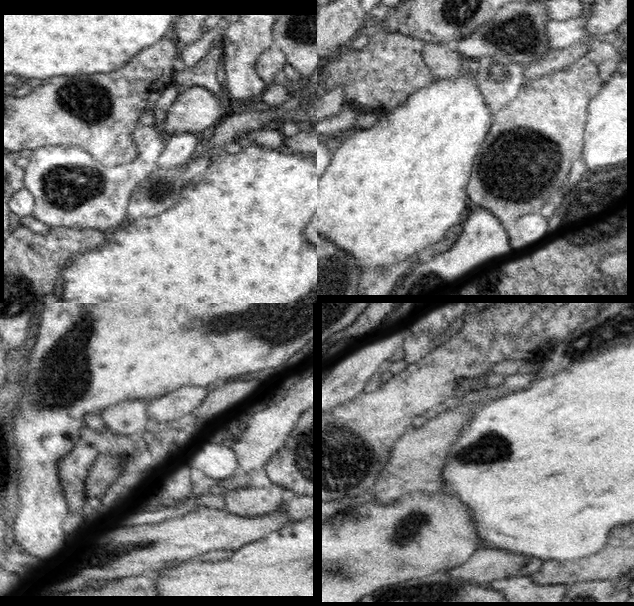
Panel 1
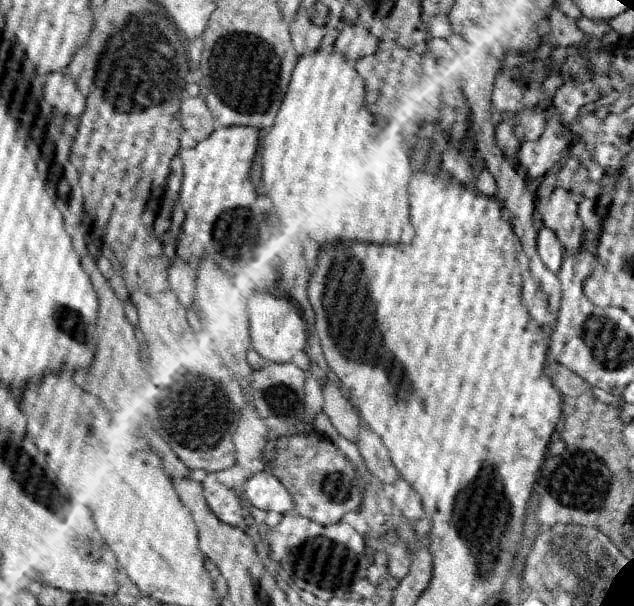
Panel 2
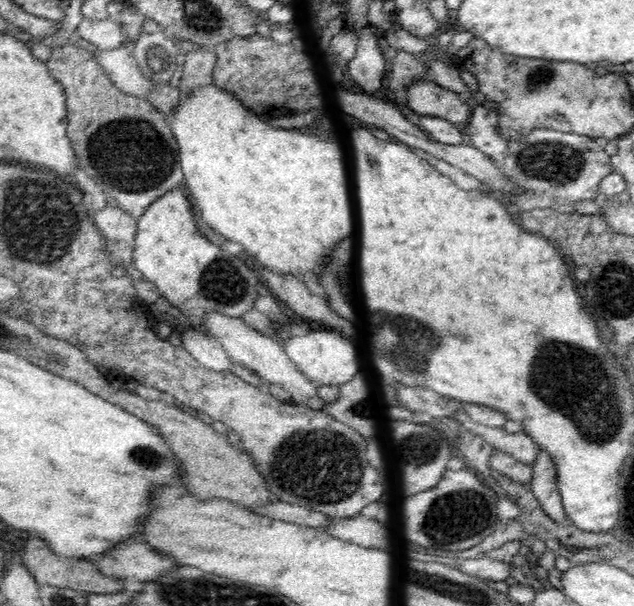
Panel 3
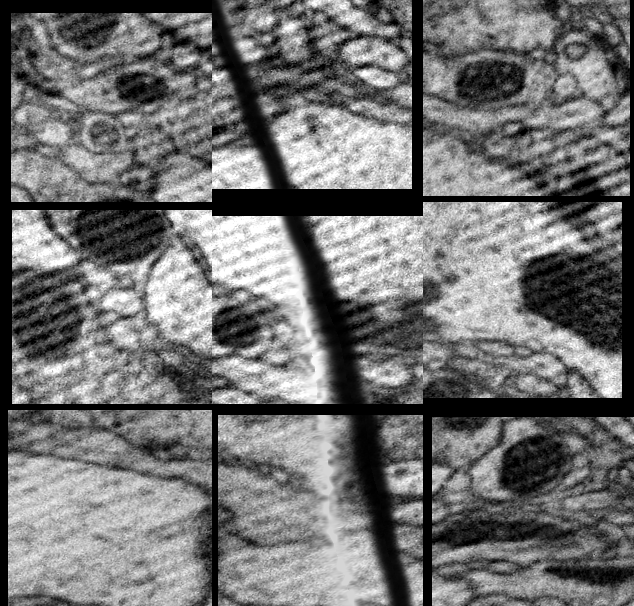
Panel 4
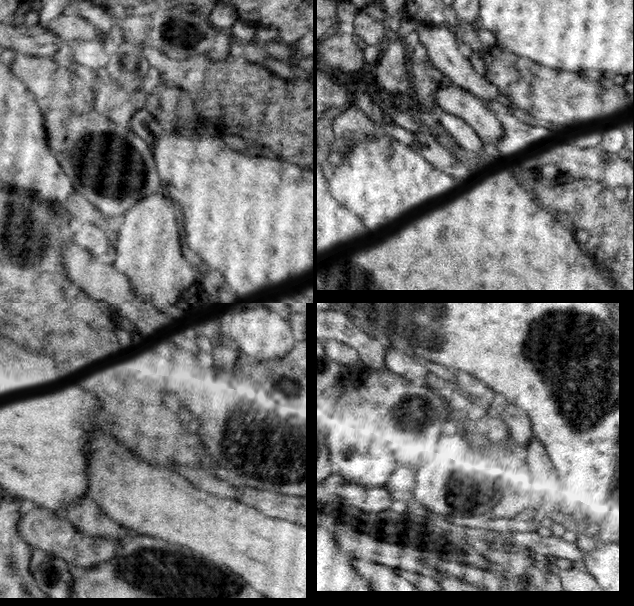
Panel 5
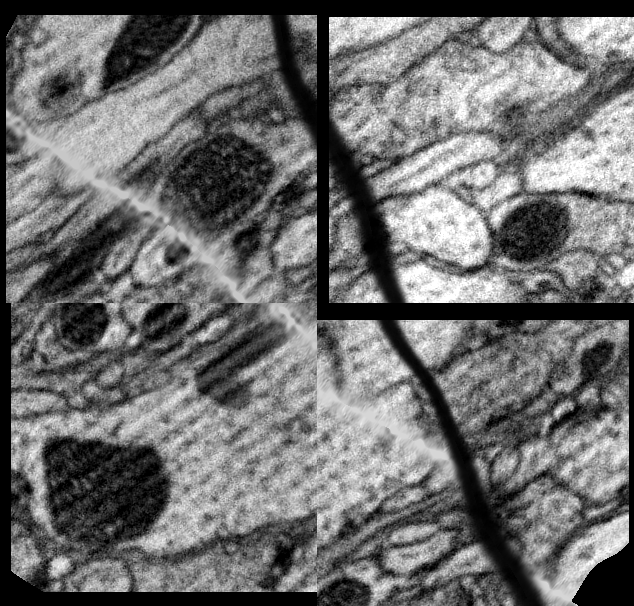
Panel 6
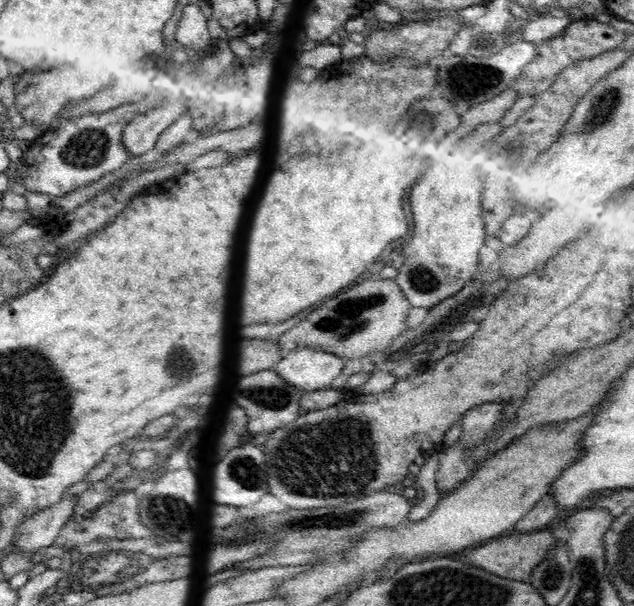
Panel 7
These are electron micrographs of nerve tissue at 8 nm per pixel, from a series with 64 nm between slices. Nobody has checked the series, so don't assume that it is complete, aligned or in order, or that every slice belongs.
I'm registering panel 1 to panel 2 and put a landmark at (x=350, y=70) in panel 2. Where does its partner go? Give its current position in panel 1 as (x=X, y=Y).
(x=436, y=92)

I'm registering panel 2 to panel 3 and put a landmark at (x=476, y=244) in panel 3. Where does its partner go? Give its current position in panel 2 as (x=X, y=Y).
(x=500, y=357)

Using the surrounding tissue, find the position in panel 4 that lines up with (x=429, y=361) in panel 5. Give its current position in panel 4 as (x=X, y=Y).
(x=442, y=344)

